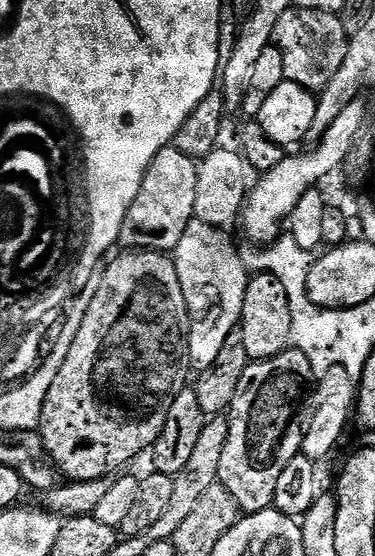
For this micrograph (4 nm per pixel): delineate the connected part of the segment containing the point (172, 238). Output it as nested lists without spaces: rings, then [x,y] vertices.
[[[175,146],[163,148],[150,162],[138,198],[130,206],[123,224],[119,225],[120,240],[128,250],[175,253],[186,226],[194,218],[194,190],[198,186],[197,161],[186,158]]]

